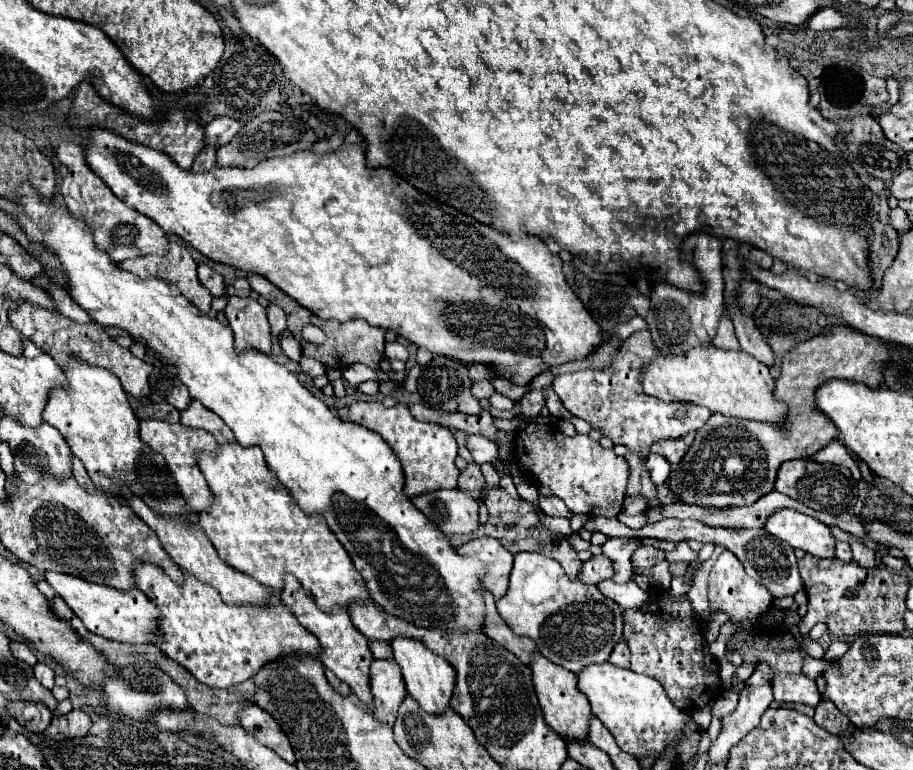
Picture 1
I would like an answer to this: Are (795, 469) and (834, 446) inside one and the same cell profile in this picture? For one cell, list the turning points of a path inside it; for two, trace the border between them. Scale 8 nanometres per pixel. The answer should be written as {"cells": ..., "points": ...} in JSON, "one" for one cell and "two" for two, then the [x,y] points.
{"cells":"two","points":[[809,459],[809,461],[821,462],[825,465],[839,464],[845,466],[846,468],[849,468],[850,472],[853,474],[853,477],[858,481]]}

